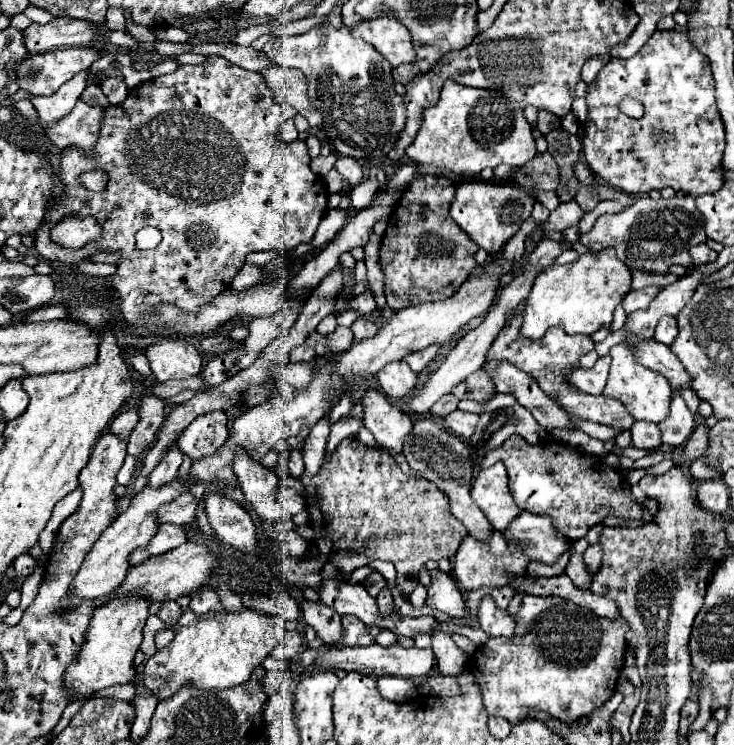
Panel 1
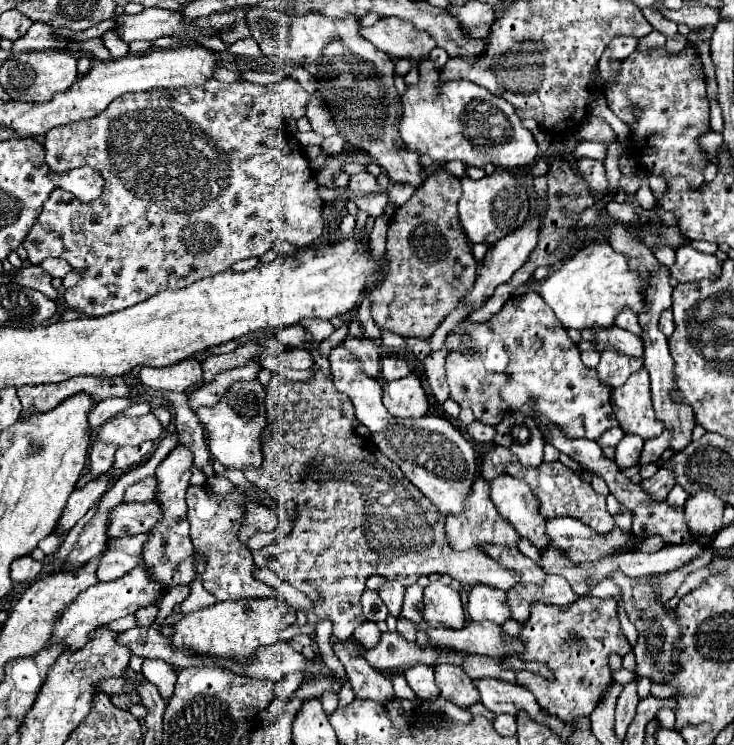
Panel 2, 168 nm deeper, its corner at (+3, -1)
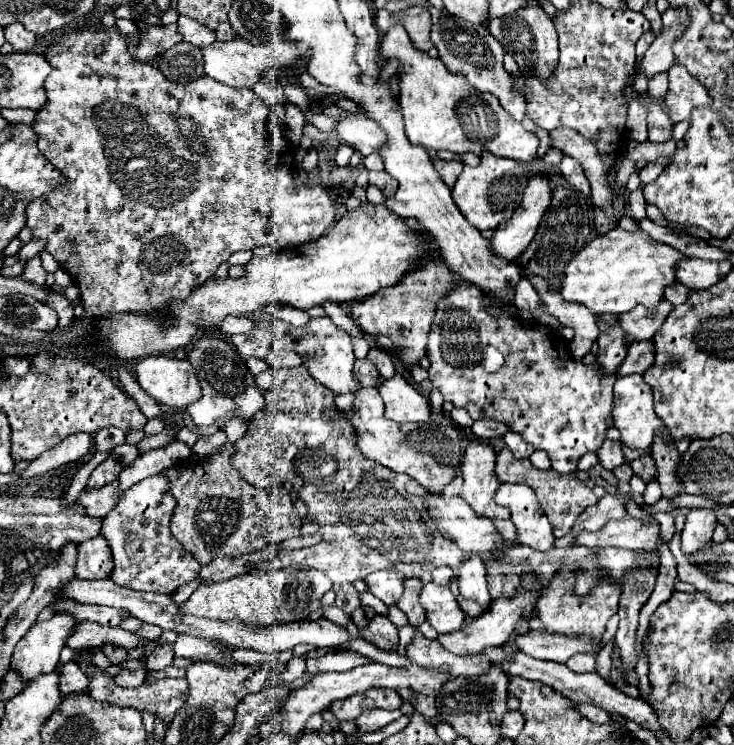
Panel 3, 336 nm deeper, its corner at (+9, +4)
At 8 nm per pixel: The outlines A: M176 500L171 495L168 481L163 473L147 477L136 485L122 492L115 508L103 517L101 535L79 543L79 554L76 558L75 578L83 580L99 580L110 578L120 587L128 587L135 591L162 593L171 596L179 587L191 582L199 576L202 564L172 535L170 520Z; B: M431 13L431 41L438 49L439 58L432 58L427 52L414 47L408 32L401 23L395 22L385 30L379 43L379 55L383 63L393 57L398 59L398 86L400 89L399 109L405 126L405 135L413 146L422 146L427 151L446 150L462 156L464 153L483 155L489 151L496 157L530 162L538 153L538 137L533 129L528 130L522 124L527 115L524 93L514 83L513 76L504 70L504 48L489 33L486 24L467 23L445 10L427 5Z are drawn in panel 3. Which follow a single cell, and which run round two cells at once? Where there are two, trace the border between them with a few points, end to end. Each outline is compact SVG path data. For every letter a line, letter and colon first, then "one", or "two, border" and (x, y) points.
A: two, border (101, 534), (111, 553), (112, 567), (108, 575), (109, 577)
B: two, border (439, 58), (453, 73), (461, 74), (478, 90), (490, 93), (515, 120), (520, 122)

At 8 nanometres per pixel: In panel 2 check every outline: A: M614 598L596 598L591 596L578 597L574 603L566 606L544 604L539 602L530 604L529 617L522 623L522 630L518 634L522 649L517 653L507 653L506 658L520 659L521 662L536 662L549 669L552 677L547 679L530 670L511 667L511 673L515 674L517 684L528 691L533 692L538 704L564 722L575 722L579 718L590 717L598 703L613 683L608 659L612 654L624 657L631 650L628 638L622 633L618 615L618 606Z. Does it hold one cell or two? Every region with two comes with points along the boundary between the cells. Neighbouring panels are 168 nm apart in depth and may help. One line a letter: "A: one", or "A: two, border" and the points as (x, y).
A: one

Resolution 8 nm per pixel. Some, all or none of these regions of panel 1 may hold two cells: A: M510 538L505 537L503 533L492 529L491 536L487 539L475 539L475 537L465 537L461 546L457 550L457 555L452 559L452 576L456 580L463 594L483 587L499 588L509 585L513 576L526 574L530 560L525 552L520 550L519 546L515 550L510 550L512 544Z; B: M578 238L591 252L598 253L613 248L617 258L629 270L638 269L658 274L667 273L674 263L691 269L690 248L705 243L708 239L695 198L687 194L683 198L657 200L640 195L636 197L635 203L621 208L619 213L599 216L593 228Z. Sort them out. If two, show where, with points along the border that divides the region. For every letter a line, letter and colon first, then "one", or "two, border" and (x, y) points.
A: one
B: one

